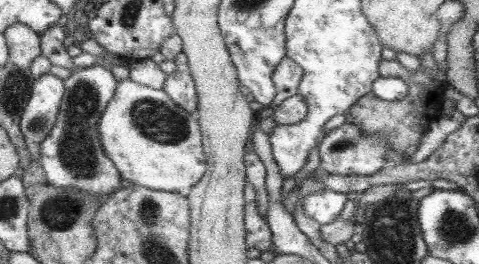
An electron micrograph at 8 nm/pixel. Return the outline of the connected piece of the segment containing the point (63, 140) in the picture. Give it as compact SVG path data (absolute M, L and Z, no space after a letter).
M98 64L78 69L78 71L70 72L70 75L63 80L63 96L60 101L56 122L46 136L38 145L40 153L40 165L42 165L44 177L48 185L55 187L76 187L92 197L100 195L104 198L114 193L120 188L120 172L114 168L112 161L108 160L102 146L100 145L100 136L98 136L98 119L106 103L112 99L114 87L116 87L116 79L112 76L111 71L105 65Z

